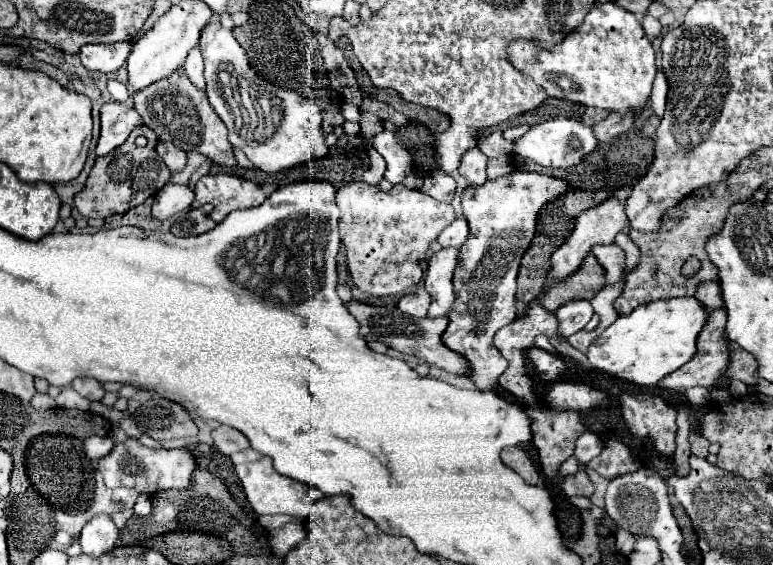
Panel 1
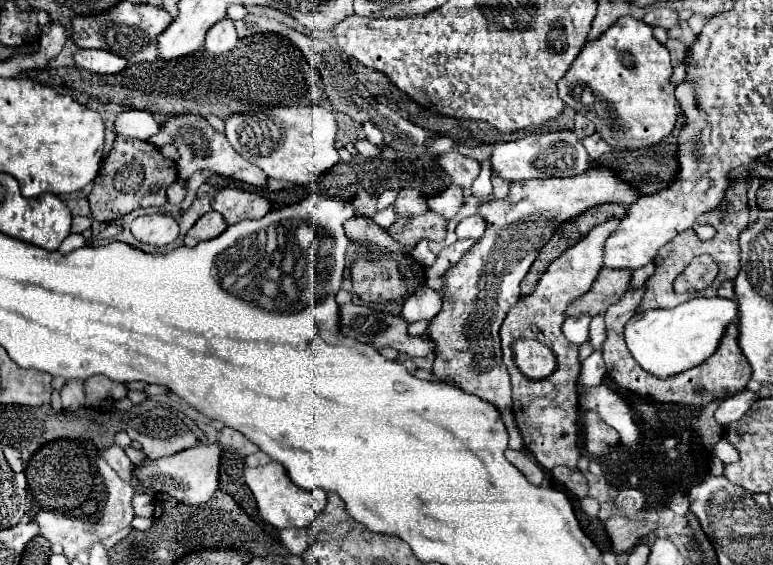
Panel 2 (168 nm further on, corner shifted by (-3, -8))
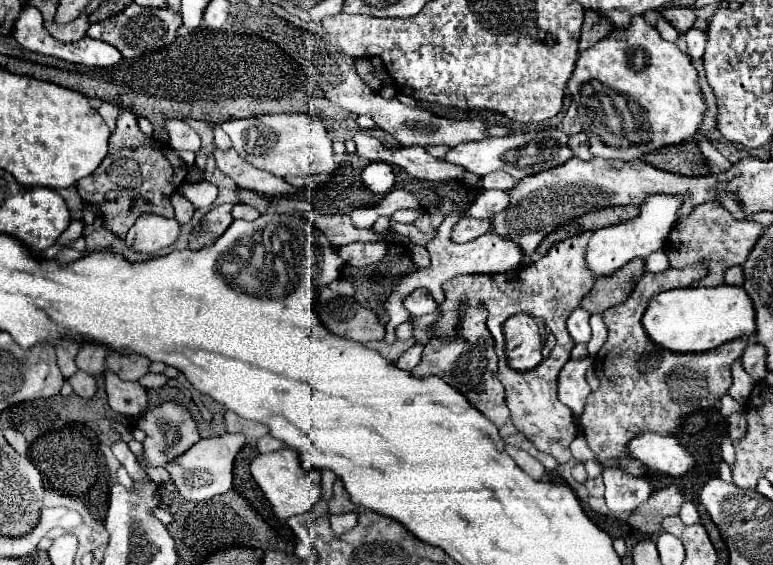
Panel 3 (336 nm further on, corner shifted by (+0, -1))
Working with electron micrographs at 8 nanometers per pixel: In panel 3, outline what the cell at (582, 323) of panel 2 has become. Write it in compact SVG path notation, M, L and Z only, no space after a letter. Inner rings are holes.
M577 308L569 320L567 320L567 330L575 342L589 342L591 340L591 328L589 328L589 318L591 314L583 308Z

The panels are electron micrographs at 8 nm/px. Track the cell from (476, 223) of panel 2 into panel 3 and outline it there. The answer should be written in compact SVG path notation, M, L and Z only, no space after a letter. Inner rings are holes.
M483 190L469 208L467 216L493 218L497 212L505 210L507 204L509 204L509 190Z

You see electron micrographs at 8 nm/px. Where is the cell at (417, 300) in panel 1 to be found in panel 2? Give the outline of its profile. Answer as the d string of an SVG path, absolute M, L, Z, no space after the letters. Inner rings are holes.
M420 287L404 301L402 317L408 323L414 323L420 319L436 317L436 313L440 313L440 309L442 309L442 297L436 291L432 291L430 287Z

